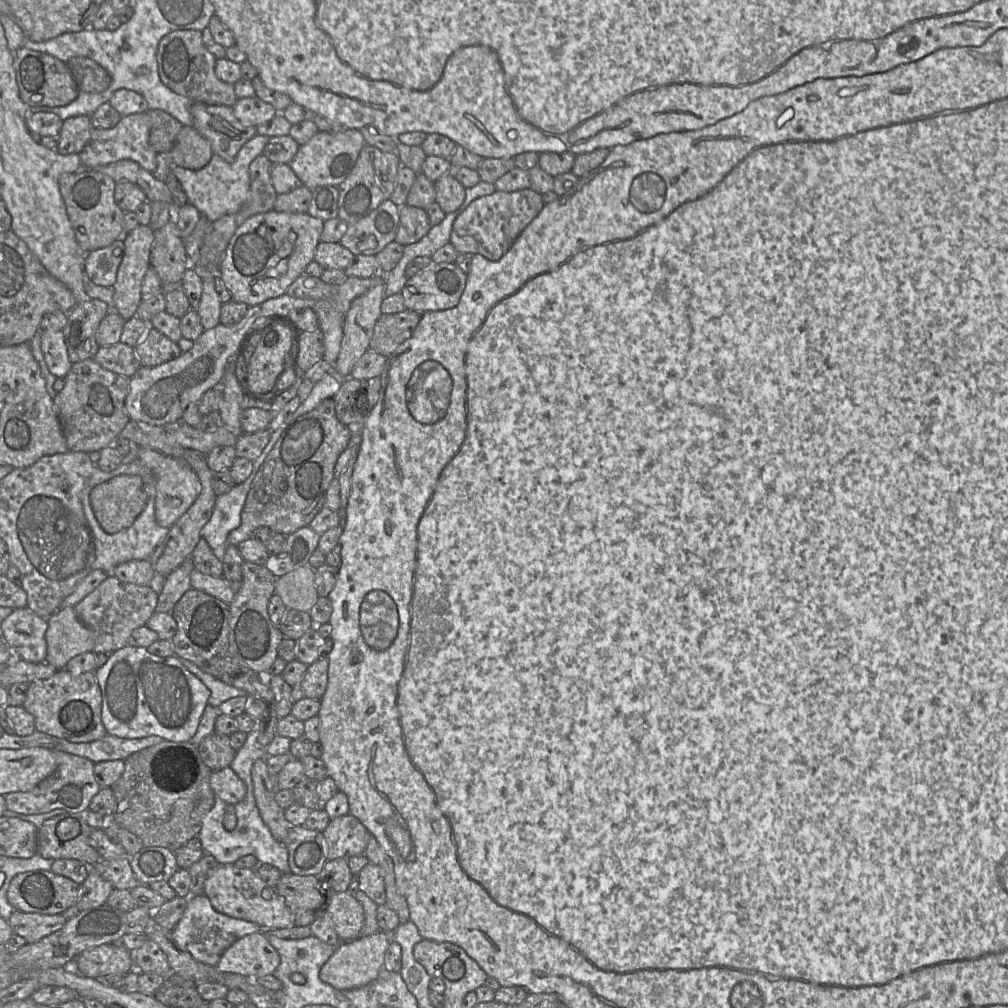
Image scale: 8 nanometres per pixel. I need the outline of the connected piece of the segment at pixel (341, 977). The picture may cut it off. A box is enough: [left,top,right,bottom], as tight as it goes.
[320,930,392,990]

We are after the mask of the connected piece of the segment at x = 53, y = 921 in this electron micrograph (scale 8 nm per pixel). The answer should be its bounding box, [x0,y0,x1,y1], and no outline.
[8,910,67,944]

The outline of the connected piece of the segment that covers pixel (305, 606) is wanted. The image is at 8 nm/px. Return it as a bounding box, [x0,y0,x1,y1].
[275,565,320,612]

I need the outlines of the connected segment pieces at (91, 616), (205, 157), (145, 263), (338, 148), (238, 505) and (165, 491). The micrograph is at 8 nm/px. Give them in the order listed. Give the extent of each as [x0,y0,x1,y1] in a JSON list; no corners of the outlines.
[[74,575,158,652],[170,126,213,171],[111,225,154,321],[289,129,366,189],[201,418,290,561],[139,448,200,528]]

